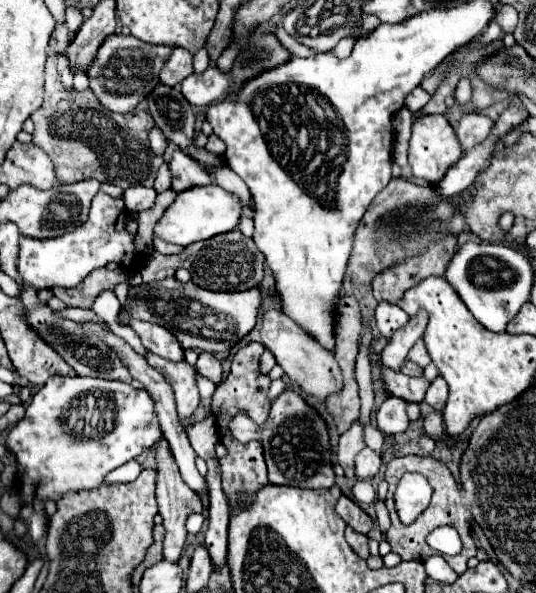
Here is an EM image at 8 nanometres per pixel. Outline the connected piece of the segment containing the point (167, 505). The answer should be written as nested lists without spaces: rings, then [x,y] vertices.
[[[165,438],[159,440],[157,448],[157,504],[159,504],[159,514],[163,516],[163,526],[165,526],[165,542],[163,542],[163,558],[177,562],[181,556],[181,550],[185,546],[185,538],[187,538],[187,530],[185,530],[185,518],[187,514],[195,512],[195,510],[203,510],[201,500],[195,492],[191,492],[191,488],[187,488],[187,484],[183,484],[179,470],[175,468],[175,460],[171,460],[171,450],[167,448]]]

